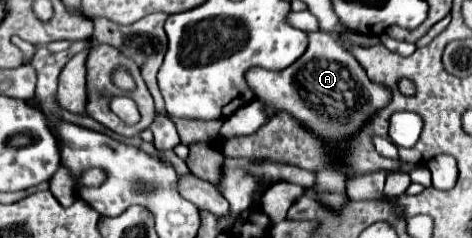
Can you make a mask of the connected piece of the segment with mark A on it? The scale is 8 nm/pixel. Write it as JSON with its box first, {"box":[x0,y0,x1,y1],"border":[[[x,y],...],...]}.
{"box":[246,31,392,213],"border":[[[310,31],[306,35],[308,49],[294,65],[276,73],[262,67],[252,67],[246,73],[246,81],[254,97],[264,105],[268,119],[278,111],[286,111],[324,143],[332,163],[326,169],[316,171],[316,183],[308,187],[308,193],[328,211],[340,213],[340,209],[350,201],[346,195],[346,181],[354,177],[354,173],[350,173],[342,163],[342,149],[358,135],[376,111],[384,109],[392,101],[392,91],[388,85],[370,81],[364,67],[352,53],[342,51],[336,37],[318,31]]]}

